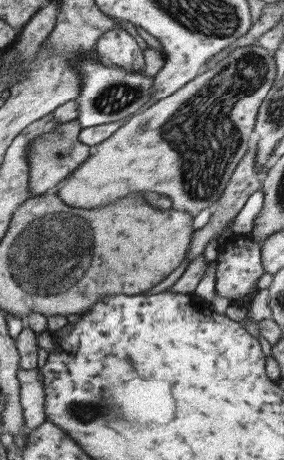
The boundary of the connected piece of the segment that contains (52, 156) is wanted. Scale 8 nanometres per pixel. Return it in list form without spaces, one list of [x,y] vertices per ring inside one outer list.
[[[74,119],[61,123],[52,132],[41,134],[30,143],[29,150],[29,189],[32,196],[42,195],[56,186],[60,180],[68,178],[92,153],[92,148],[78,140],[81,124]]]

